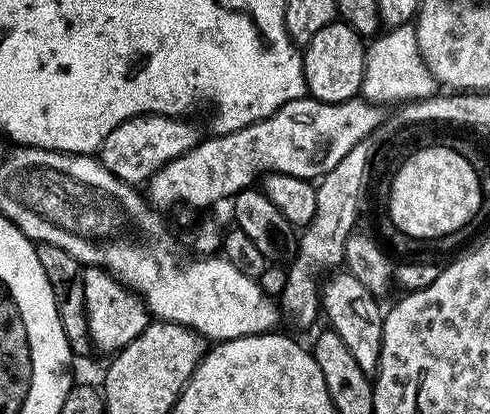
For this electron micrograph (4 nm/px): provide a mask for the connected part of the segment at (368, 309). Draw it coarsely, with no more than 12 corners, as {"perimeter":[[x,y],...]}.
{"perimeter":[[338,271],[321,312],[366,375],[382,348],[379,300]]}

